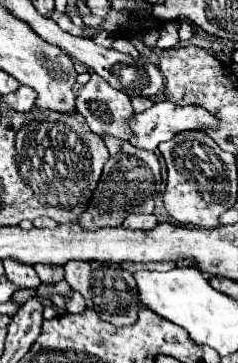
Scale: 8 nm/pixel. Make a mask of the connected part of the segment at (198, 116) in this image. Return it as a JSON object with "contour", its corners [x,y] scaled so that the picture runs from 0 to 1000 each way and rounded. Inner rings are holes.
{"contour":[[[710,275],[651,281],[592,314],[534,331],[559,375],[542,391],[567,408],[643,419],[676,391],[718,386],[744,364],[853,358],[895,347],[912,331],[828,292],[727,292]]]}

